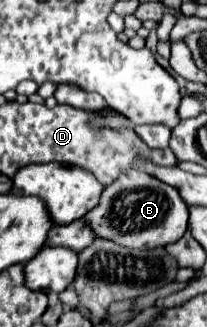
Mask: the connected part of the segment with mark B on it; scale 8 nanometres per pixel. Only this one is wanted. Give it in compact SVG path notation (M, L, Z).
M129 171L121 173L115 183L103 189L99 205L87 213L85 223L97 237L109 239L121 247L155 249L179 241L187 229L187 219L187 205L171 185L147 173Z

